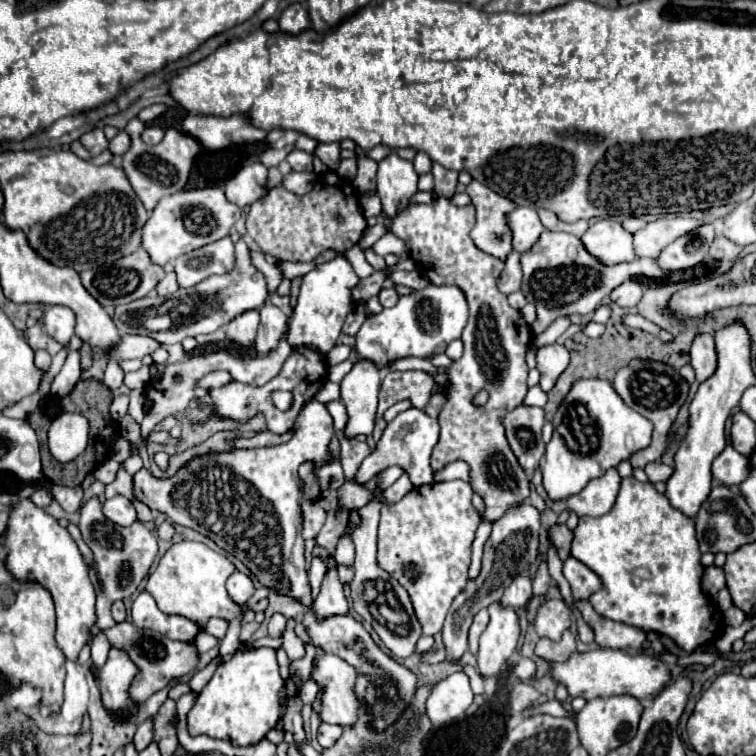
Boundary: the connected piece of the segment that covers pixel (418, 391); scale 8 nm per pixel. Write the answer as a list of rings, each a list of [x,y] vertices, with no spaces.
[[[392,371],[384,377],[380,385],[380,401],[378,401],[378,413],[380,419],[382,413],[392,407],[394,403],[408,399],[414,407],[426,409],[432,395],[432,377],[422,371]]]

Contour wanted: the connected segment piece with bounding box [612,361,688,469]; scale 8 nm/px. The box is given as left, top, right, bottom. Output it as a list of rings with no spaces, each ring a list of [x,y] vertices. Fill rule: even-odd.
[[[630,361],[630,365],[622,367],[616,377],[614,377],[614,389],[616,393],[624,399],[624,403],[632,409],[636,409],[638,413],[642,413],[646,419],[650,419],[654,423],[654,435],[652,435],[652,445],[644,451],[638,451],[636,455],[632,455],[630,463],[632,467],[640,467],[644,469],[648,463],[658,461],[664,453],[666,447],[666,437],[668,437],[668,429],[674,423],[680,407],[684,405],[686,397],[688,397],[688,385],[686,381],[678,375],[676,369],[658,363],[658,361]]]

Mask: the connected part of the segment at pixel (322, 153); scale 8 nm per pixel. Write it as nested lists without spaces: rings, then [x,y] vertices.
[[[320,143],[314,155],[318,155],[330,171],[336,171],[340,165],[340,143]]]

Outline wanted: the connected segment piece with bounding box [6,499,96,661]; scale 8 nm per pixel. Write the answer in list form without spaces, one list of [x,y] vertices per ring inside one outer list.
[[[22,499],[10,509],[10,521],[6,527],[8,571],[20,581],[38,581],[44,585],[56,603],[58,631],[56,643],[64,651],[66,659],[76,661],[78,653],[92,639],[92,627],[96,623],[96,587],[88,575],[88,565],[78,551],[74,539],[60,527],[58,521],[44,509],[36,507],[30,499]]]

